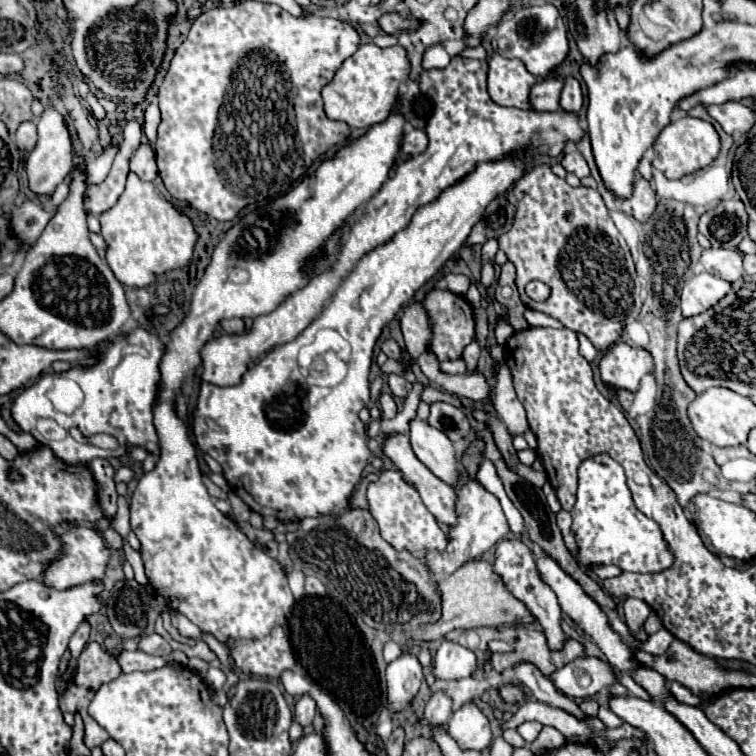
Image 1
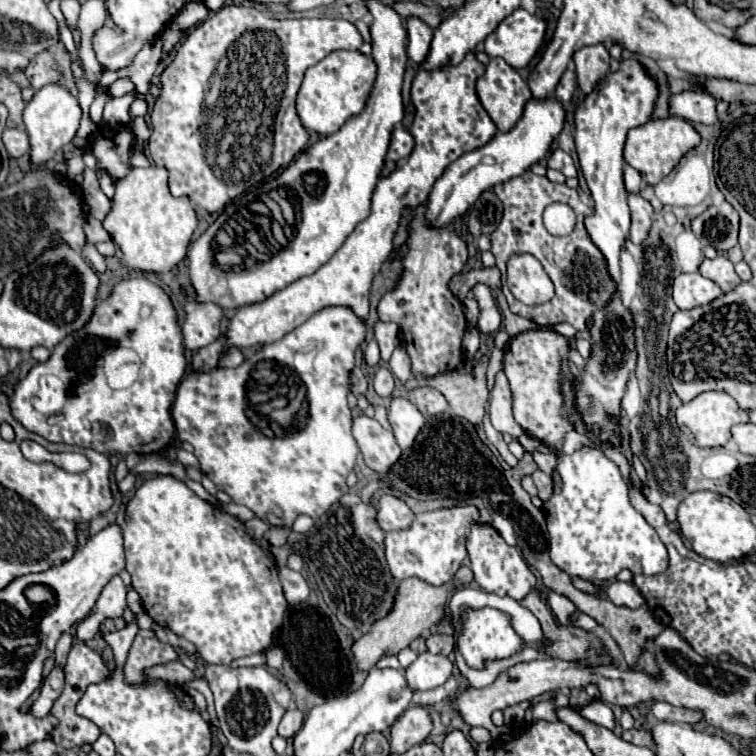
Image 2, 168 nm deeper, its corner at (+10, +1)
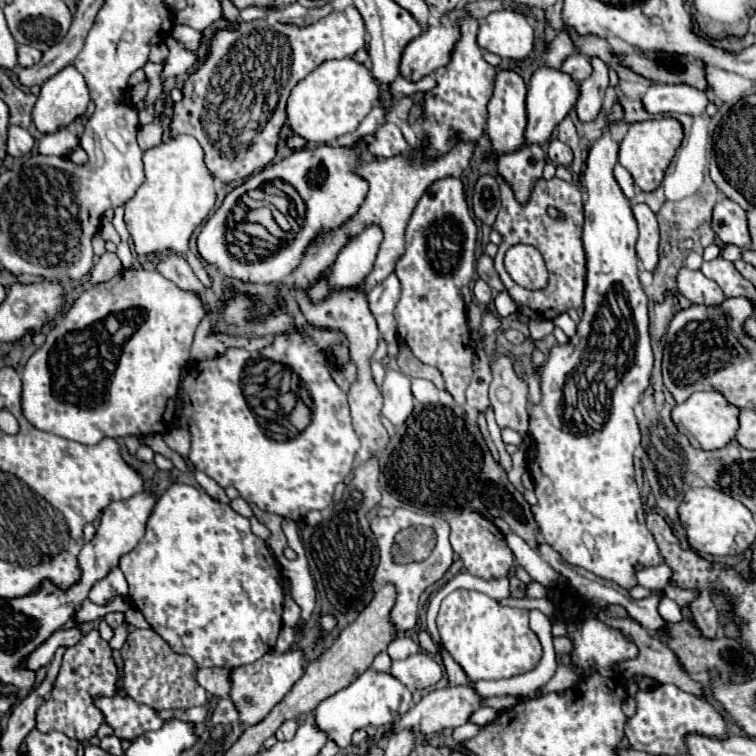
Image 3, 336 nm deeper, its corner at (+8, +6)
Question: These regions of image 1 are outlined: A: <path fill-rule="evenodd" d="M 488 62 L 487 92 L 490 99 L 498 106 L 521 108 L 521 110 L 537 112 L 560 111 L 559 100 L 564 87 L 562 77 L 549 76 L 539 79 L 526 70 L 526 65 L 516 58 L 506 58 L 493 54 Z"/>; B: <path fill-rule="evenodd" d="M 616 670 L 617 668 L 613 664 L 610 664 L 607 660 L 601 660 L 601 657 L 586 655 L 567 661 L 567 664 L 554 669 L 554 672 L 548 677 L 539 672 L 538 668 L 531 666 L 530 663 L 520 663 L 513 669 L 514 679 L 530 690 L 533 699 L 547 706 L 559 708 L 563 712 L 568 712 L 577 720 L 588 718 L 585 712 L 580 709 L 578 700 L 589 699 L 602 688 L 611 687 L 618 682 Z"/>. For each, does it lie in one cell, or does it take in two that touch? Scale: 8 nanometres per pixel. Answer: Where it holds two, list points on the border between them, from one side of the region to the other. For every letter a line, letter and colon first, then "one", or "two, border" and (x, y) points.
A: two, border (538, 78), (531, 86), (528, 95), (530, 105), (533, 108)
B: two, border (546, 678), (565, 695), (572, 696), (577, 700)

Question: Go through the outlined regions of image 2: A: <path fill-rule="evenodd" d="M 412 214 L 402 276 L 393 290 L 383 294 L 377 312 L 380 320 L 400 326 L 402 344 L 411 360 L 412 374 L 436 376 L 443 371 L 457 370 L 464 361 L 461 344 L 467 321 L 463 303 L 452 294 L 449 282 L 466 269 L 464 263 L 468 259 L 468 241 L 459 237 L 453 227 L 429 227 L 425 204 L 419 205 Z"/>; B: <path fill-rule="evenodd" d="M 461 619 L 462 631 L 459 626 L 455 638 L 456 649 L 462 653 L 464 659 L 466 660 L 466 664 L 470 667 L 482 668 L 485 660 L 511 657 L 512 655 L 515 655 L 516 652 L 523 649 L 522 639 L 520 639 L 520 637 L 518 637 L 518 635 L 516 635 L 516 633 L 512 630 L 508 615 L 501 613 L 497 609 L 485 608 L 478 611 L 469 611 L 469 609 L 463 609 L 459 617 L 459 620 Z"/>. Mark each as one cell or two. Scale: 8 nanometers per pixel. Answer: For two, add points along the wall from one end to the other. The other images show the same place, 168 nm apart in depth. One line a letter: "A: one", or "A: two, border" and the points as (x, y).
A: one
B: one

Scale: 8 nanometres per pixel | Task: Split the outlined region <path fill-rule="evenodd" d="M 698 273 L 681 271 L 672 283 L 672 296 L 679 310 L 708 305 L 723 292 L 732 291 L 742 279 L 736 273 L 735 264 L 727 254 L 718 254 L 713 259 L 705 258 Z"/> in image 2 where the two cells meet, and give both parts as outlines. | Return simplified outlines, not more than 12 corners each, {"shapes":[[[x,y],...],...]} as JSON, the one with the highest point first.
{"shapes":[[[726,253],[705,258],[699,268],[704,278],[723,292],[742,282]],[[681,271],[672,283],[679,310],[708,305],[723,294],[701,273]]]}

